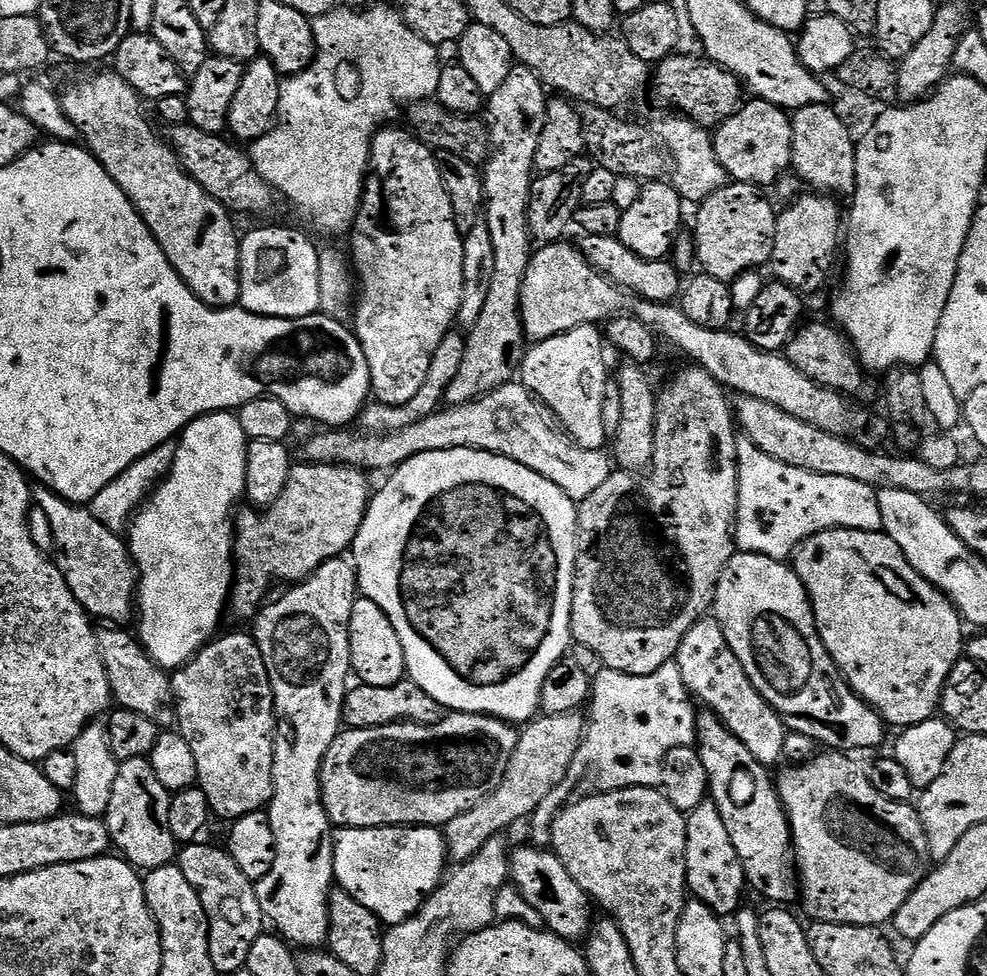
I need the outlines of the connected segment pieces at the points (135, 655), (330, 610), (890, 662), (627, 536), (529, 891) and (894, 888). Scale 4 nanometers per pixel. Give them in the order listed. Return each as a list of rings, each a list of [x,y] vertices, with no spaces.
[[[104,626],[96,634],[96,645],[100,647],[100,661],[106,666],[113,701],[134,714],[150,718],[150,722],[154,722],[162,730],[171,729],[176,722],[172,677],[159,664],[154,663],[143,647],[133,637],[132,641],[124,631],[120,626]]]
[[[337,558],[324,564],[303,584],[289,587],[285,596],[265,603],[254,621],[256,645],[262,650],[266,670],[270,674],[270,686],[276,707],[276,745],[274,746],[274,778],[272,800],[267,813],[270,827],[274,829],[274,870],[266,878],[255,881],[256,893],[264,919],[272,924],[277,933],[289,944],[300,950],[316,950],[328,943],[330,914],[328,900],[334,891],[334,850],[332,838],[334,825],[328,819],[322,790],[320,771],[326,758],[326,750],[342,731],[344,698],[350,687],[352,659],[350,658],[350,610],[358,599],[356,569],[347,559]]]
[[[836,528],[817,533],[796,549],[794,567],[808,591],[822,642],[836,663],[836,669],[857,696],[896,730],[933,719],[946,682],[966,652],[966,624],[959,608],[914,570],[898,542],[883,530],[867,532]]]
[[[687,366],[664,389],[660,397],[654,400],[656,409],[656,445],[652,455],[654,467],[649,474],[637,474],[623,470],[613,471],[612,476],[590,494],[590,498],[579,501],[576,514],[576,581],[572,595],[572,639],[577,644],[594,650],[604,663],[605,668],[621,671],[622,674],[644,676],[654,674],[660,666],[675,661],[676,651],[682,646],[682,638],[698,621],[709,615],[716,602],[718,582],[722,570],[737,551],[736,511],[739,508],[739,464],[736,461],[736,439],[738,425],[734,419],[734,408],[724,395],[725,389],[704,368]]]
[[[520,848],[516,852],[515,849],[510,856],[510,880],[524,895],[526,902],[530,902],[530,906],[542,914],[544,927],[555,936],[580,942],[593,931],[594,915],[590,897],[582,890],[582,886],[578,886],[578,882],[574,882],[574,878],[570,878],[570,870],[562,866],[555,852],[539,852],[536,848]]]
[[[824,750],[819,754],[813,755],[811,758],[797,763],[795,766],[788,766],[781,776],[778,776],[778,791],[780,801],[784,803],[784,813],[788,816],[788,824],[792,827],[792,846],[794,849],[794,867],[798,873],[798,892],[804,896],[804,908],[812,915],[811,919],[816,922],[834,922],[835,924],[853,924],[854,926],[884,926],[884,923],[895,921],[898,910],[902,906],[902,902],[906,902],[906,898],[910,898],[910,894],[924,880],[930,871],[930,865],[933,863],[932,855],[928,849],[928,839],[926,838],[926,830],[920,821],[920,813],[911,803],[903,804],[902,802],[894,802],[890,798],[886,798],[882,794],[878,794],[878,790],[874,790],[874,786],[870,786],[870,778],[866,778],[863,767],[859,763],[852,761],[851,755],[845,754],[839,750]]]

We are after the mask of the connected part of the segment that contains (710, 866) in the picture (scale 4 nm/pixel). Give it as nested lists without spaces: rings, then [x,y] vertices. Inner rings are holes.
[[[709,798],[702,802],[702,806],[687,813],[687,817],[686,882],[689,893],[706,906],[710,906],[716,916],[735,917],[745,903],[744,892],[746,893],[748,879],[742,866],[742,858],[738,858],[738,850],[734,850],[734,841],[722,822],[722,814],[718,814],[718,806],[714,806],[714,802]]]

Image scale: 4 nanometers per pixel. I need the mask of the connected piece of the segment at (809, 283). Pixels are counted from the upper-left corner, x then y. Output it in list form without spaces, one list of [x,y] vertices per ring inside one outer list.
[[[808,190],[777,215],[770,269],[779,283],[807,294],[818,291],[827,282],[836,264],[836,251],[842,248],[842,212],[840,216],[840,204],[836,200],[839,199],[835,195]]]

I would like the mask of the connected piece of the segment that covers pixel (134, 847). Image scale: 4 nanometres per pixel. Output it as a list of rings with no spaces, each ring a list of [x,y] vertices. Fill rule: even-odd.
[[[130,758],[120,761],[114,794],[110,794],[110,806],[102,819],[108,827],[112,848],[133,868],[149,873],[177,859],[178,845],[174,834],[170,834],[172,798],[173,793],[168,792],[162,782],[158,782],[151,759]]]

